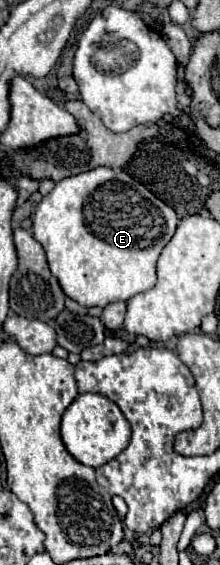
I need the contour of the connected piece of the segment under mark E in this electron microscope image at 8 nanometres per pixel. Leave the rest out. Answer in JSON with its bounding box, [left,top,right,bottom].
[31,166,177,308]

